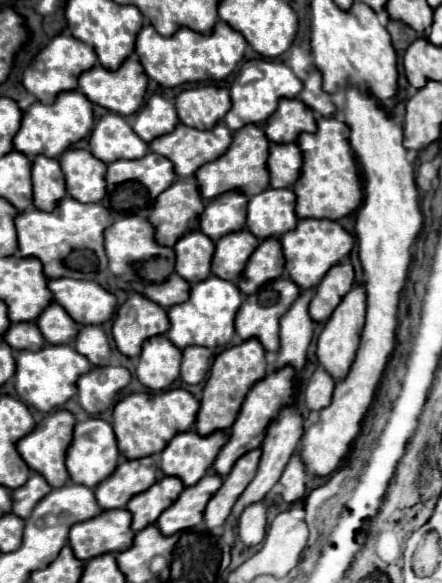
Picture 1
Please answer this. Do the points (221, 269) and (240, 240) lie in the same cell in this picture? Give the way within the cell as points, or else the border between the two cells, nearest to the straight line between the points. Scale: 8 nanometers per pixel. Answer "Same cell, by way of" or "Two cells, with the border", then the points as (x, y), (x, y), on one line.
Same cell, by way of (233, 257)

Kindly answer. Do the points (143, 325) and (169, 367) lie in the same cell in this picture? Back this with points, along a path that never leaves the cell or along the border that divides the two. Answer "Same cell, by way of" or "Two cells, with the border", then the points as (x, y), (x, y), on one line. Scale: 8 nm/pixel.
Two cells, with the border (137, 358), (141, 354), (142, 346), (144, 345), (144, 342), (146, 342), (147, 339), (155, 337), (155, 335), (166, 334)

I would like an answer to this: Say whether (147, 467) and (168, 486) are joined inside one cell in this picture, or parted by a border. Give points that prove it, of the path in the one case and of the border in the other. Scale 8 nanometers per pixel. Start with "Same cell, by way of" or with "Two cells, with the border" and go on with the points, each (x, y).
Two cells, with the border (126, 508), (127, 503), (135, 495), (147, 491), (160, 477)

